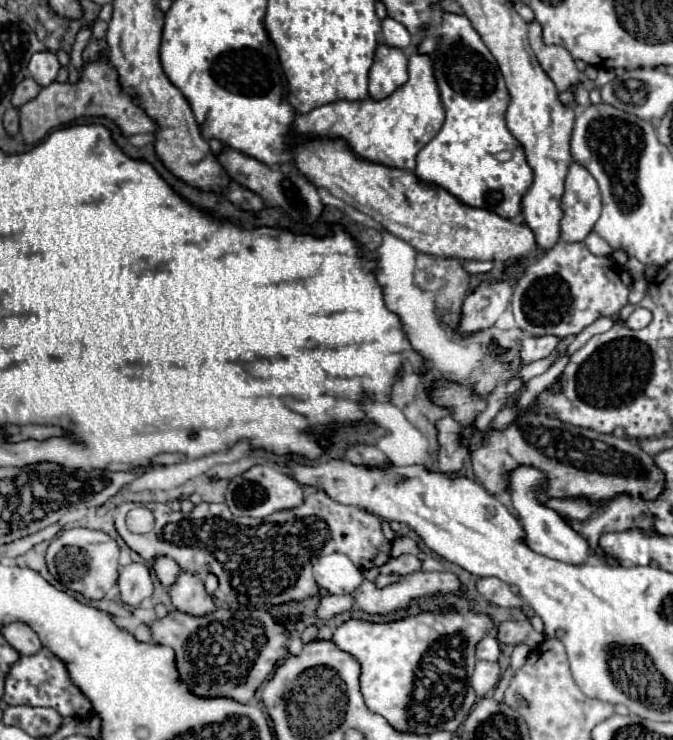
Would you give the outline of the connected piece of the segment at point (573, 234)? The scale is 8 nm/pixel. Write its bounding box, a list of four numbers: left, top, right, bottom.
[561,163,601,243]

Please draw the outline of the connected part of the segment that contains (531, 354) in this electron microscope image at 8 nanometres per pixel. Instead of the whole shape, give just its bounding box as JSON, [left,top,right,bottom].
[521,335,561,363]

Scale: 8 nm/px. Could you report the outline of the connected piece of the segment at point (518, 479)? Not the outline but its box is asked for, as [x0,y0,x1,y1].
[509,467,589,565]

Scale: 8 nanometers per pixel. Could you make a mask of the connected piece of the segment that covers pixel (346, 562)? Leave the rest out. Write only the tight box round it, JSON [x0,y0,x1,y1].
[313,553,363,595]

